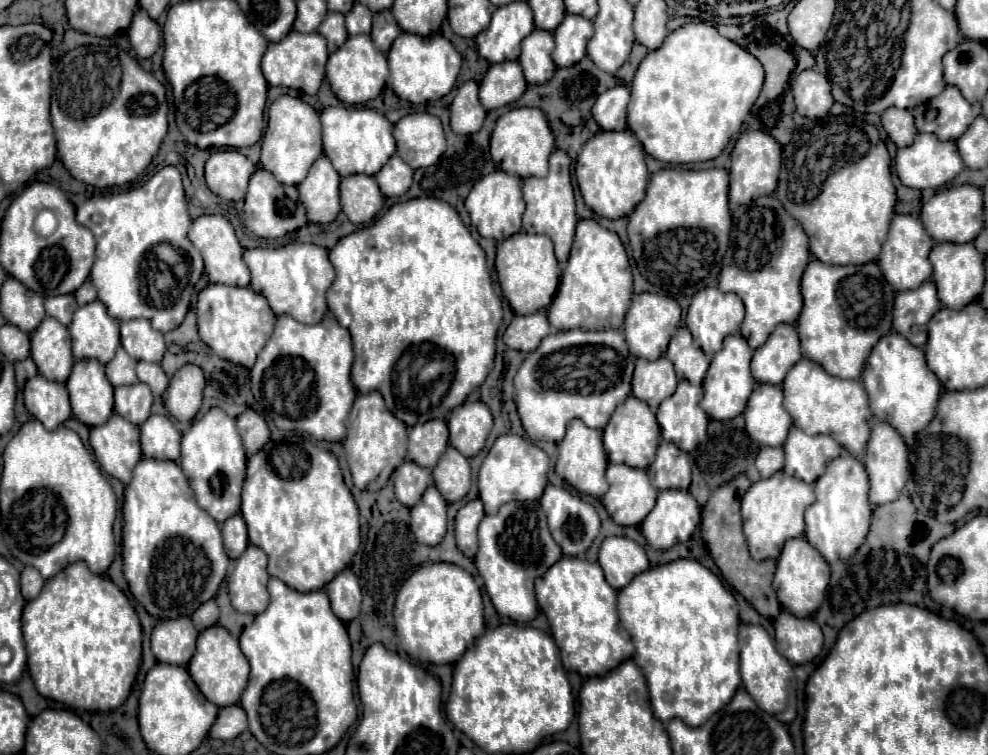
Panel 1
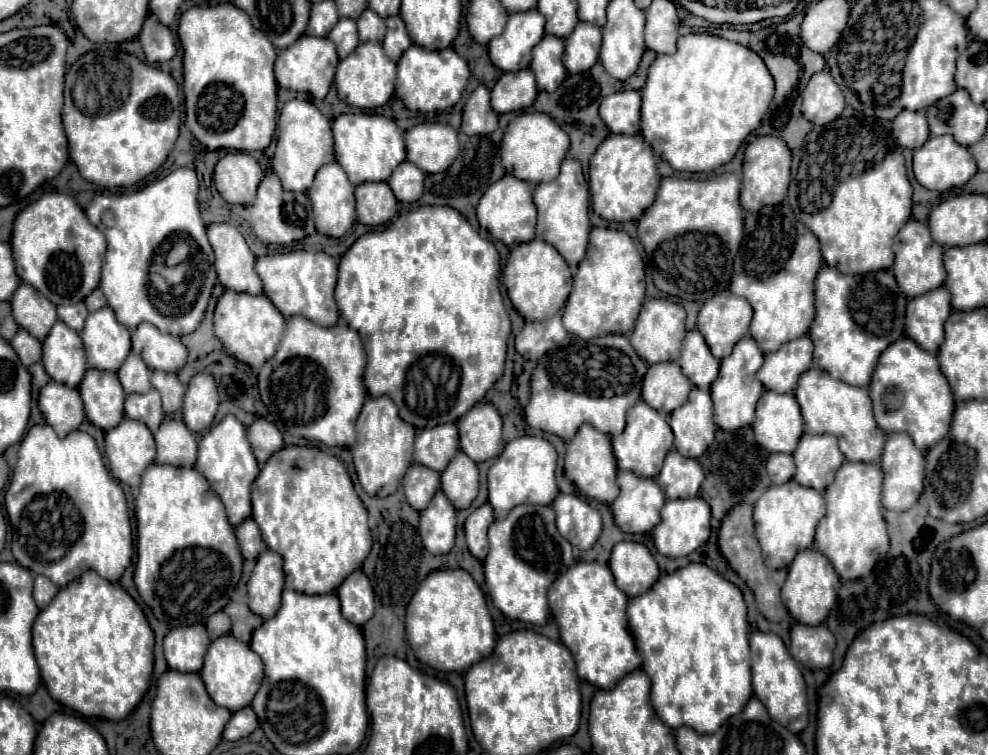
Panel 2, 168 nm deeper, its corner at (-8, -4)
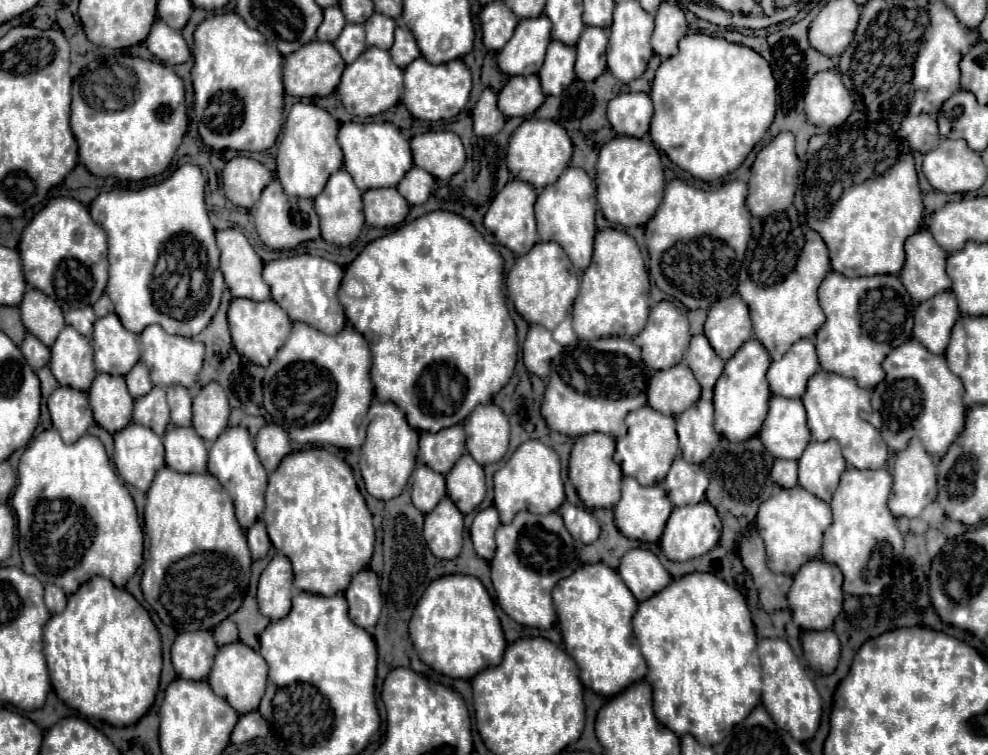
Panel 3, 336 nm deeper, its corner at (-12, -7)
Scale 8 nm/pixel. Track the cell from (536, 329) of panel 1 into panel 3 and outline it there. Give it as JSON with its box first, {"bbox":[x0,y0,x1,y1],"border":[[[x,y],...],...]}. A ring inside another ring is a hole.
{"bbox":[522,325,562,377],"border":[[[530,325],[530,331],[526,335],[526,341],[522,345],[522,357],[524,365],[530,373],[538,377],[546,377],[550,373],[552,359],[562,351],[562,347],[556,343],[554,351],[554,339],[552,333],[542,325]]]}

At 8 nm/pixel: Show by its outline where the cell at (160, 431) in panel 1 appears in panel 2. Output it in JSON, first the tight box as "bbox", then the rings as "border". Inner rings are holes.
{"bbox":[154,420,198,468],"border":[[[164,420],[160,428],[154,432],[156,438],[156,462],[170,466],[192,468],[198,454],[196,436],[186,428],[182,420]]]}

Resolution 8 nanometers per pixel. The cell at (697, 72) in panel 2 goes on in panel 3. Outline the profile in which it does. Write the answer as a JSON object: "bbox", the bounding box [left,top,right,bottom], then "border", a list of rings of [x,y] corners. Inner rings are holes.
{"bbox":[650,33,776,181],"border":[[[692,33],[692,35],[686,35],[684,39],[680,39],[680,51],[678,51],[678,55],[662,61],[662,65],[658,67],[656,77],[654,77],[654,83],[652,83],[650,97],[652,97],[652,103],[654,103],[654,117],[652,117],[652,123],[650,123],[650,139],[652,139],[652,143],[662,153],[666,153],[672,163],[676,163],[680,169],[688,171],[692,177],[702,179],[702,181],[720,179],[720,177],[732,173],[736,167],[740,167],[740,163],[746,159],[746,155],[752,151],[752,147],[764,137],[764,133],[768,131],[768,127],[770,127],[770,123],[774,119],[774,113],[776,113],[776,81],[772,77],[772,69],[770,69],[768,61],[764,61],[750,47],[728,43],[726,39],[704,35],[704,33]]]}

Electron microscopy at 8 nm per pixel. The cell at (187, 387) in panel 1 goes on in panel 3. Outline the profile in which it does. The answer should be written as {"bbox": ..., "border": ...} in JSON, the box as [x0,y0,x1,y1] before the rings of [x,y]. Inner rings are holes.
{"bbox":[192,381,230,441],"border":[[[214,381],[204,385],[194,397],[192,407],[194,431],[206,441],[214,441],[226,429],[226,421],[230,415],[230,405],[224,389]]]}

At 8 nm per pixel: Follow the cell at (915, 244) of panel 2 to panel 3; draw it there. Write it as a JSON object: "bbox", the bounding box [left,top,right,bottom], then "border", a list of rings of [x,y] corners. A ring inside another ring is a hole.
{"bbox":[900,229,952,303],"border":[[[926,229],[916,231],[904,243],[906,263],[900,271],[900,281],[908,287],[914,301],[922,303],[932,295],[950,289],[952,281],[946,275],[948,253],[932,239]]]}

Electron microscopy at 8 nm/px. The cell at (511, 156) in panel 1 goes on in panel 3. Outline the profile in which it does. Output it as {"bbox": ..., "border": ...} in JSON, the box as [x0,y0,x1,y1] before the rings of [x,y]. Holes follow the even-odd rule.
{"bbox":[506,119,572,189],"border":[[[526,119],[510,137],[506,163],[514,179],[526,181],[536,189],[542,189],[560,177],[560,173],[570,163],[570,157],[572,157],[572,141],[564,127],[560,127],[556,121]]]}

